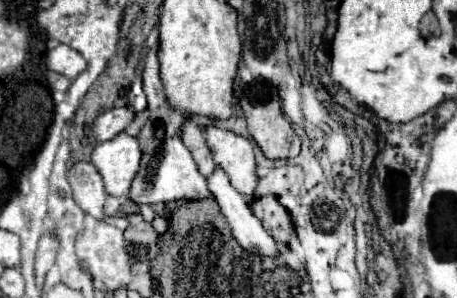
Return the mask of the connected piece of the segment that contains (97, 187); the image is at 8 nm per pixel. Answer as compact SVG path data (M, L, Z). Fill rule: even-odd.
M77 162L69 172L69 184L73 188L75 202L83 212L99 220L107 218L103 212L107 192L101 174L91 162Z

